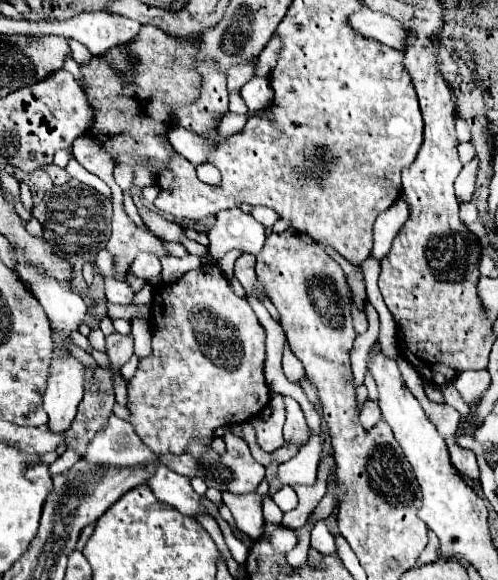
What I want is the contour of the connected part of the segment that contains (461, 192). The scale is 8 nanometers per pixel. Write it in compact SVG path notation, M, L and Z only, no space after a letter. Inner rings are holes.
M470 161L462 167L460 175L456 177L456 199L458 203L466 203L472 199L472 193L474 193L474 175L476 175L476 169L478 169L478 161Z

